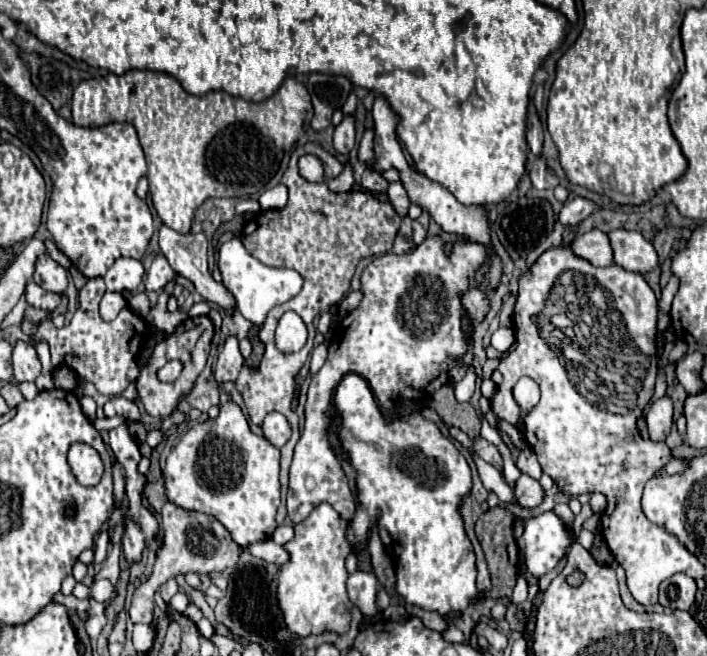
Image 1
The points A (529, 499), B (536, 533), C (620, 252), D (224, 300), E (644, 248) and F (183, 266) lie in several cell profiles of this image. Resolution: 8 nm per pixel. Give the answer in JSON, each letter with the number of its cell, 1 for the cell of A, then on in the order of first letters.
{"A":1,"B":2,"C":3,"D":4,"E":3,"F":4}

